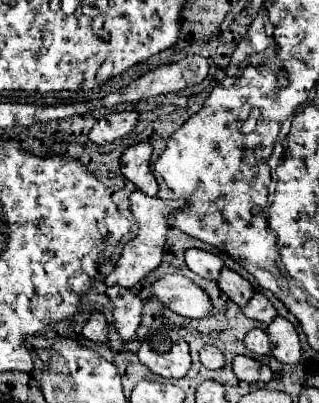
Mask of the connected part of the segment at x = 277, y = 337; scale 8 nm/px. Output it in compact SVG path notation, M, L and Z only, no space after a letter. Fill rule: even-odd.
M275 317L273 323L269 323L267 327L269 339L271 339L271 353L287 365L295 365L299 363L301 357L301 345L299 345L299 335L295 331L295 325L291 321L287 321L285 317Z

